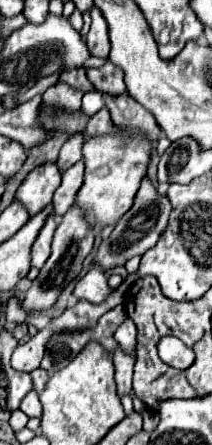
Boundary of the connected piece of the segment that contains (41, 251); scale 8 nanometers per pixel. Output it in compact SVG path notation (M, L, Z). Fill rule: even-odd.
M48 215L42 231L38 233L36 241L34 241L34 247L32 247L32 265L34 267L42 267L44 261L48 259L50 255L50 243L52 243L52 235L54 235L54 229L56 229L56 221L54 221L54 215Z

